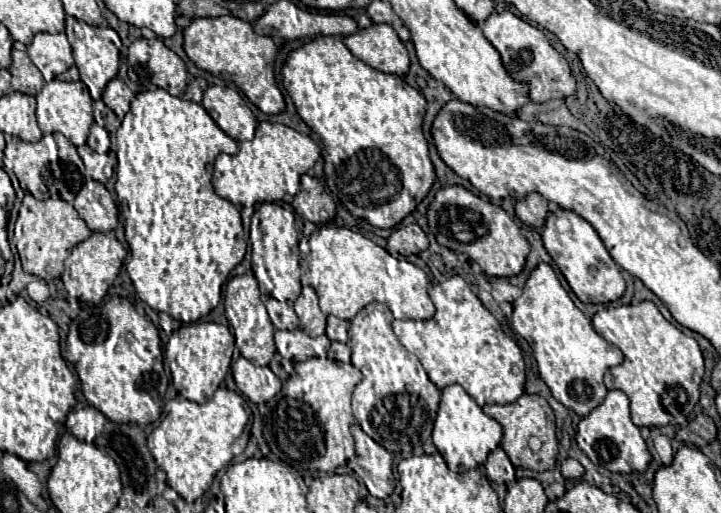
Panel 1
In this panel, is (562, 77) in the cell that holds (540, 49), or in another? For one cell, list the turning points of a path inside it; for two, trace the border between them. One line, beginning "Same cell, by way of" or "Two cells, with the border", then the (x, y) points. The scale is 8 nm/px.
Same cell, by way of (552, 65)

